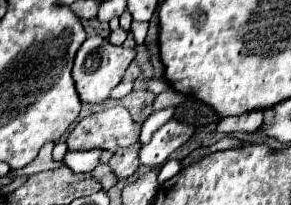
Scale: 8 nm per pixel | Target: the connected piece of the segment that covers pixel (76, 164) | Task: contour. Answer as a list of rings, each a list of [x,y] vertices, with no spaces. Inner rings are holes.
[[[83,149],[83,151],[67,151],[65,165],[75,173],[93,171],[101,161],[101,149]]]

